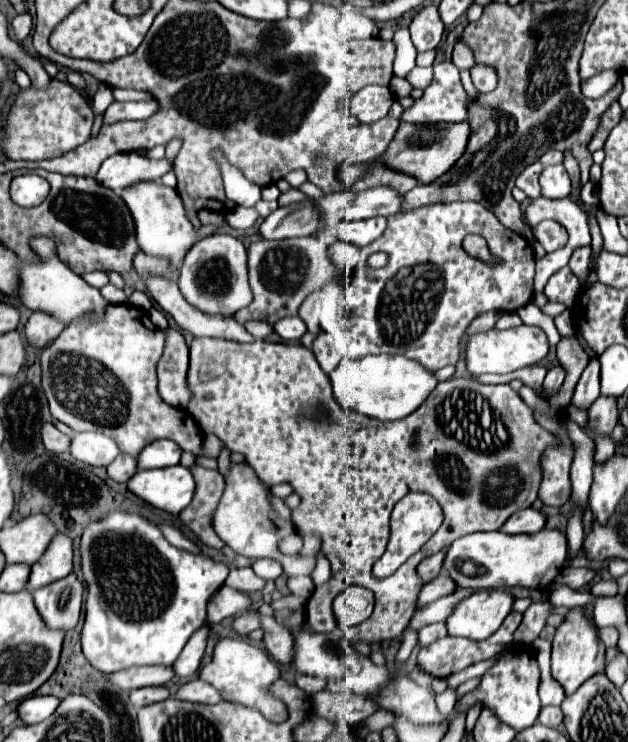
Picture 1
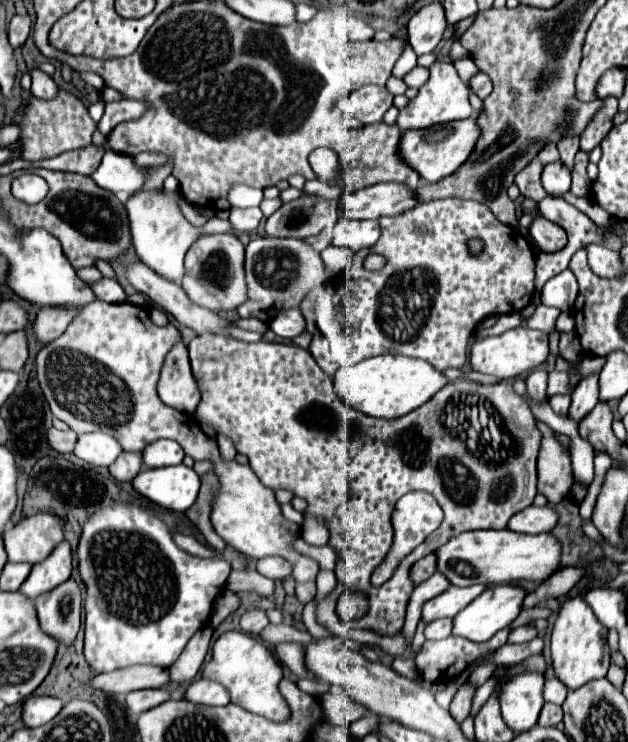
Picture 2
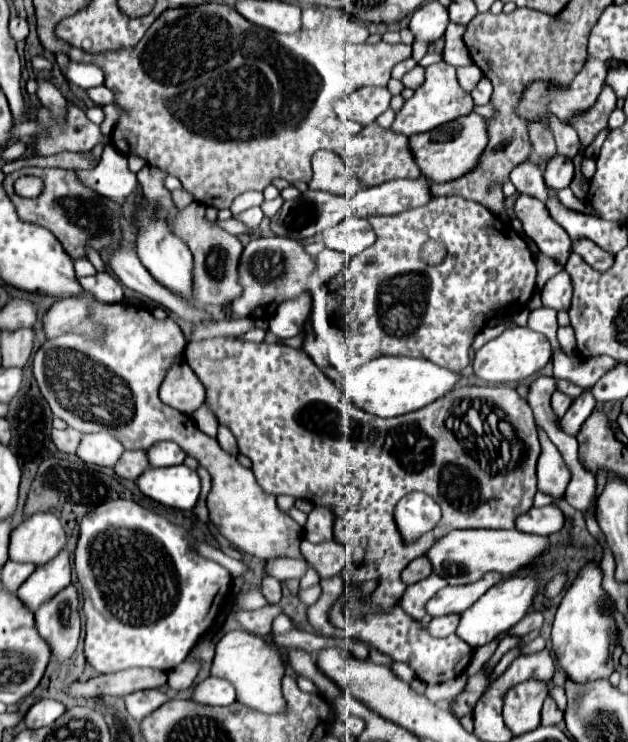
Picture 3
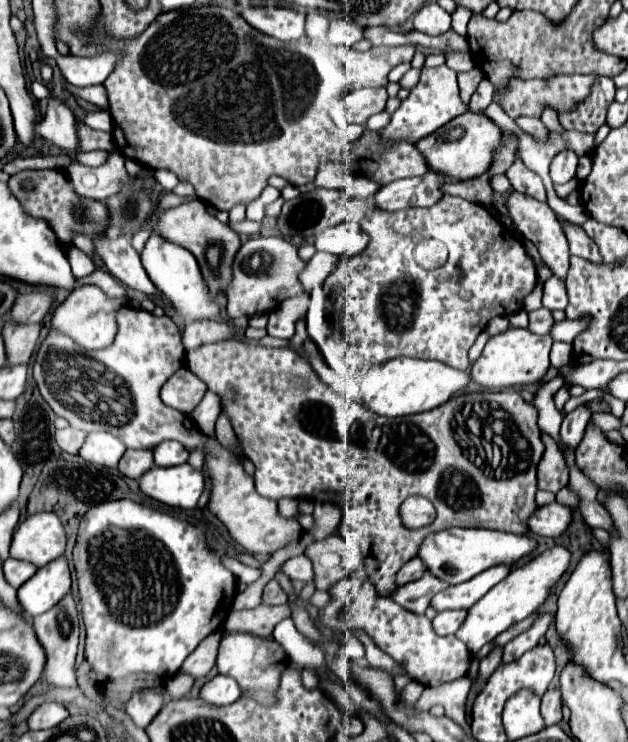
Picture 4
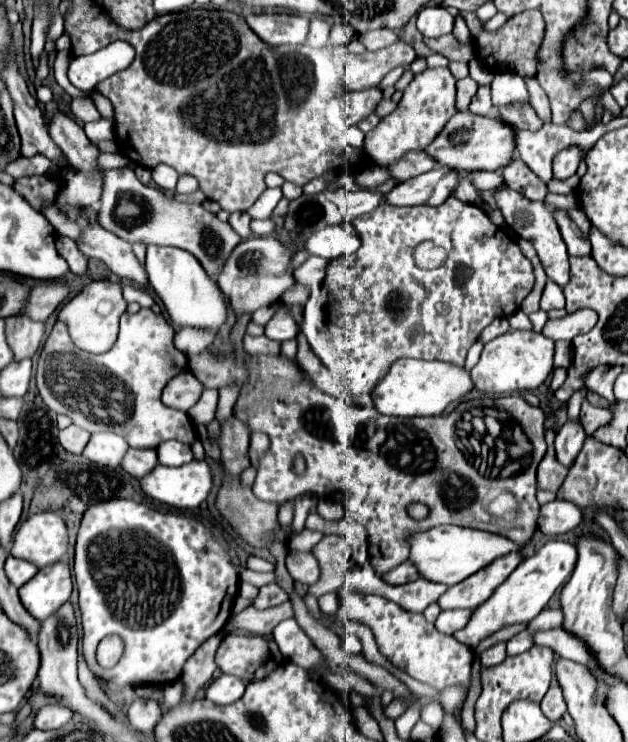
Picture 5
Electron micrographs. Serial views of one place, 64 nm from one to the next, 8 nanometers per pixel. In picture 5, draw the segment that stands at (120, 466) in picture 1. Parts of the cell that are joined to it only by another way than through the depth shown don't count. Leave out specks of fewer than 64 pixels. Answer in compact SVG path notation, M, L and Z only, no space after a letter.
M130 448L122 460L122 468L134 476L134 478L144 478L148 472L152 472L158 466L158 454L156 450L136 450Z

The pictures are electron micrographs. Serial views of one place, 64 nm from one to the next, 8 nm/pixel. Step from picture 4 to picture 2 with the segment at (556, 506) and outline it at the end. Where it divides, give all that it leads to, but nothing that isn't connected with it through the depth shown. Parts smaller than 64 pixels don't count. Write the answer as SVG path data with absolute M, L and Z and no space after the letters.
M528 506L526 510L512 516L508 528L524 534L544 534L544 532L552 532L556 524L558 524L558 514L550 506L544 508Z

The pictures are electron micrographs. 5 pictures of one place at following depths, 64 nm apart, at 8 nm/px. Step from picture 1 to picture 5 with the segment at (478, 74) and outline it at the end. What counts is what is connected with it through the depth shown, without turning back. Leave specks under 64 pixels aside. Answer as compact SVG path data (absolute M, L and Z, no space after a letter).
M488 86L478 88L476 96L474 96L474 98L472 98L472 102L470 102L470 112L472 112L472 114L480 114L480 116L484 116L484 114L490 114L490 112L492 112L490 88L488 88Z

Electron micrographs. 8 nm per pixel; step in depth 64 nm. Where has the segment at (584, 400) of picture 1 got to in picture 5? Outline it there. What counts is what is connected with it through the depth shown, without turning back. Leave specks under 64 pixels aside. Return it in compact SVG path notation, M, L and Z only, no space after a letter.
M566 422L556 434L556 458L560 464L570 468L586 440L586 432L580 422Z

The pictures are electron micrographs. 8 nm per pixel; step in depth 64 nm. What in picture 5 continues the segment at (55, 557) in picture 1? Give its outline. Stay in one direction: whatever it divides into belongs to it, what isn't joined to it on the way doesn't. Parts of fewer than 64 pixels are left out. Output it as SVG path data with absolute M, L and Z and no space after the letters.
M66 562L42 568L28 584L20 588L24 608L36 618L46 620L56 608L66 604L72 594L72 580Z

